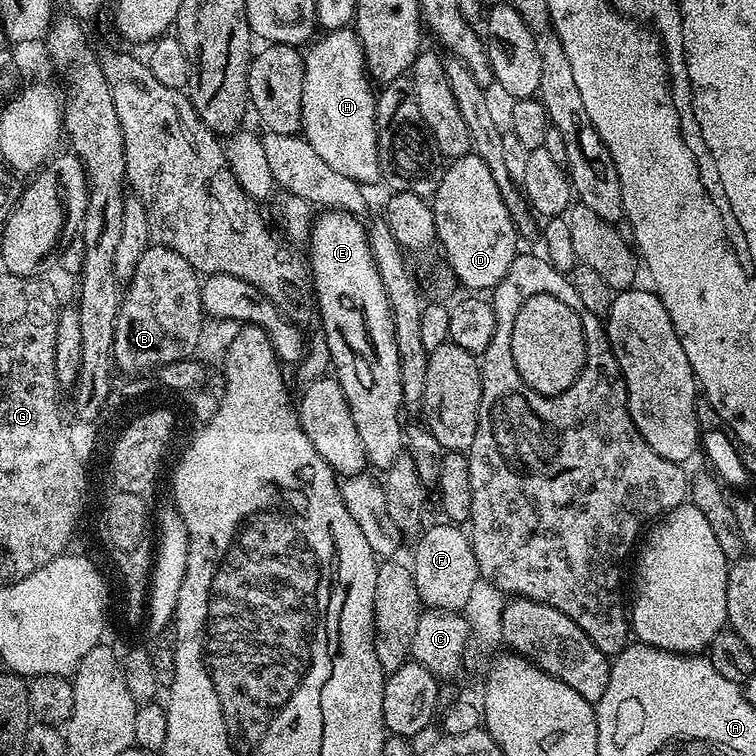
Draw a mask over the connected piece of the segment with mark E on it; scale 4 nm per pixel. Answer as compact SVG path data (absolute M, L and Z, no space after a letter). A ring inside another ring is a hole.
M321 211L313 219L306 248L312 251L310 280L314 285L314 304L336 367L334 378L342 386L342 394L346 394L369 465L383 470L402 455L404 428L400 424L400 412L404 399L392 307L370 250L367 227L361 217L348 212Z

